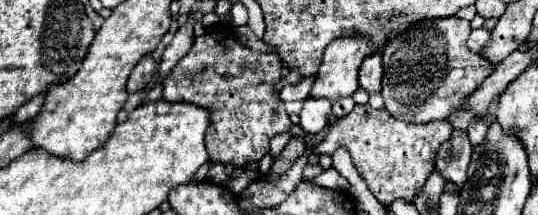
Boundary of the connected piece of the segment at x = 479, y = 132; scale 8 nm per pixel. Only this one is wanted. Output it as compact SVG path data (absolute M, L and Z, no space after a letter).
M475 119L469 123L469 129L467 129L467 135L469 135L469 141L473 147L481 145L485 141L485 135L487 135L487 129L489 129L489 121L483 121L483 119Z

